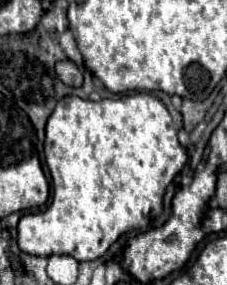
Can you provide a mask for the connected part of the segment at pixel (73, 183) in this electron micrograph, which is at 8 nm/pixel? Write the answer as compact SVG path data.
M148 92L126 94L116 100L104 98L98 102L64 96L58 100L46 124L44 156L54 186L52 204L44 212L20 218L16 228L17 243L22 252L32 256L46 258L50 254L68 254L78 262L100 258L126 232L150 228L162 214L166 186L188 160L166 106Z

